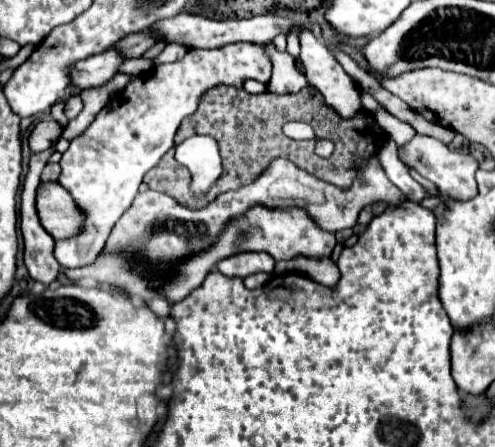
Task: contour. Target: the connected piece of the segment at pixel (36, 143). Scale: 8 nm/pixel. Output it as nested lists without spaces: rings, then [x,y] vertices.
[[[43,119],[33,127],[29,135],[29,147],[33,153],[39,153],[49,149],[51,143],[57,141],[59,137],[61,137],[61,127],[53,119]]]

